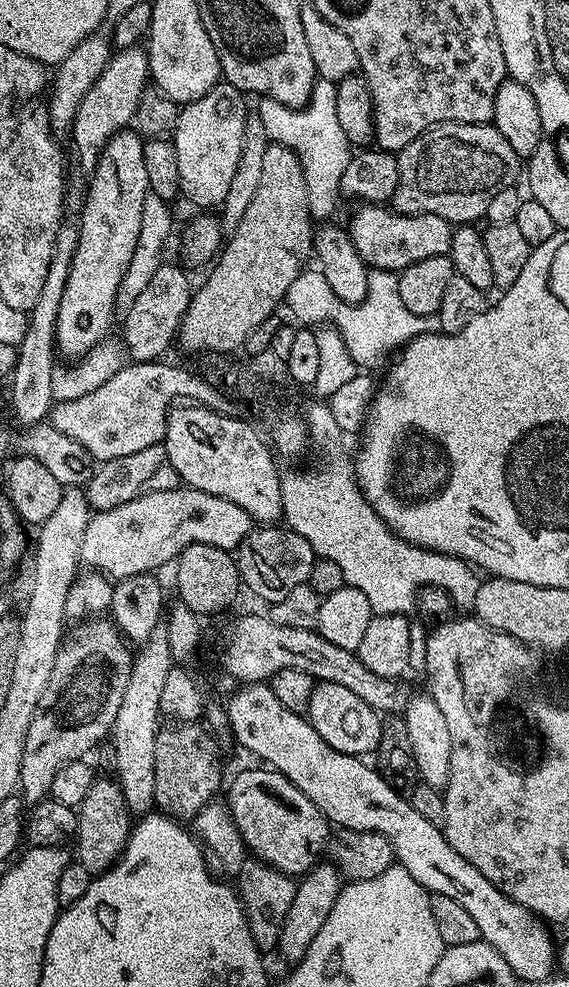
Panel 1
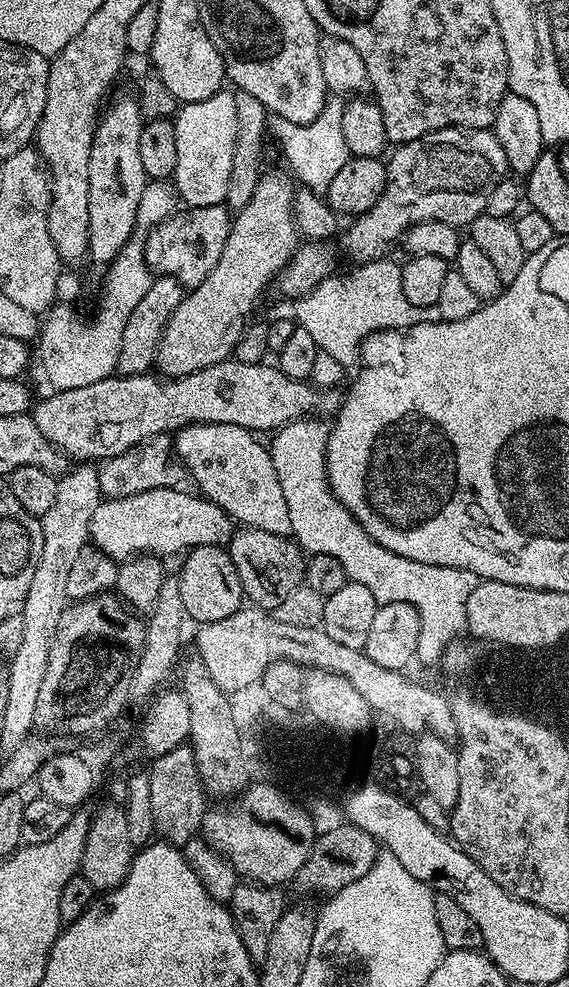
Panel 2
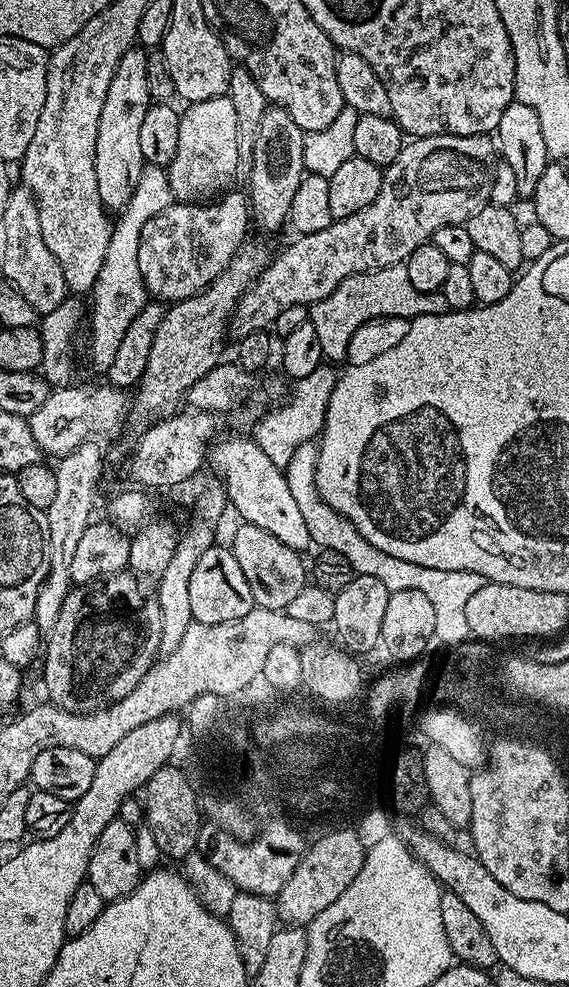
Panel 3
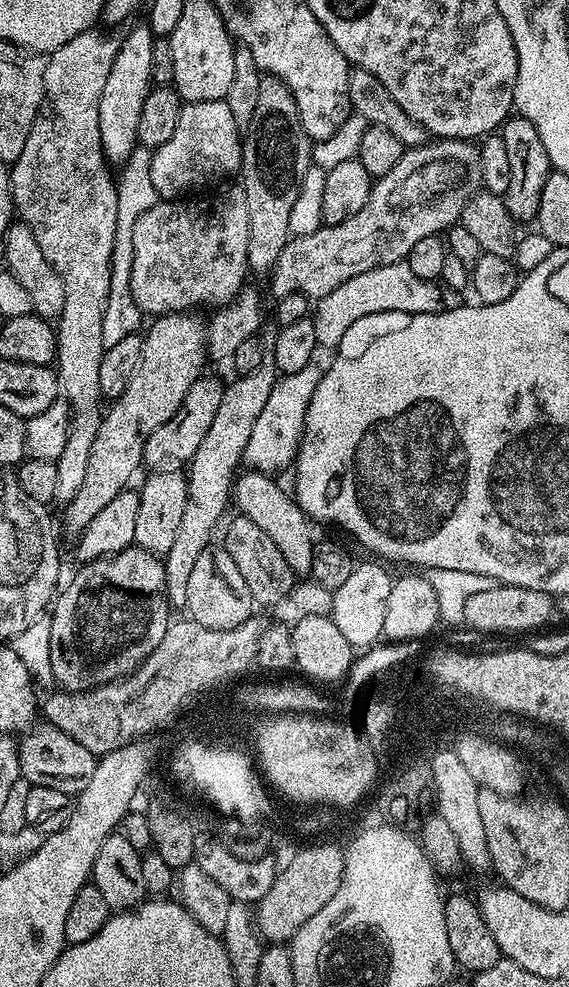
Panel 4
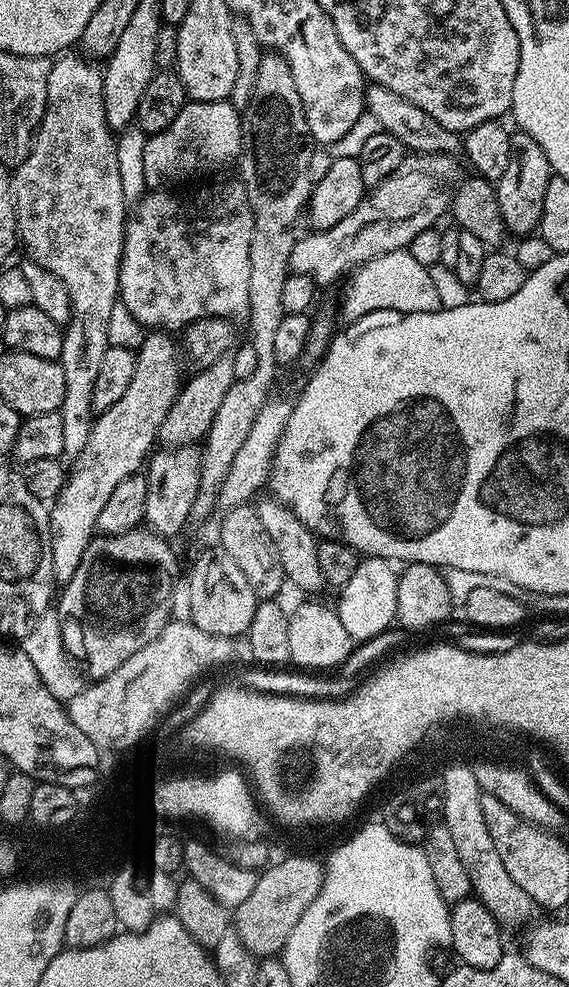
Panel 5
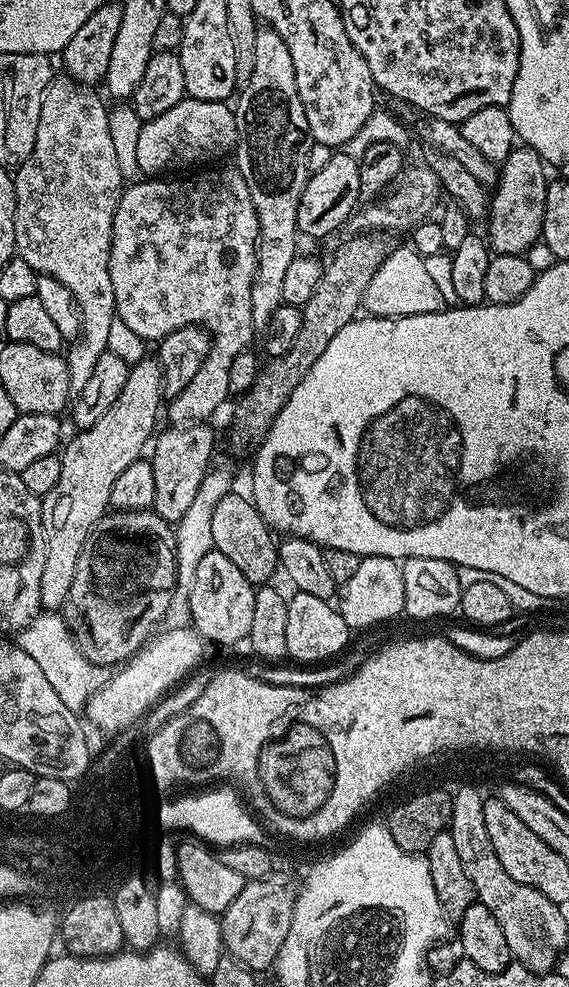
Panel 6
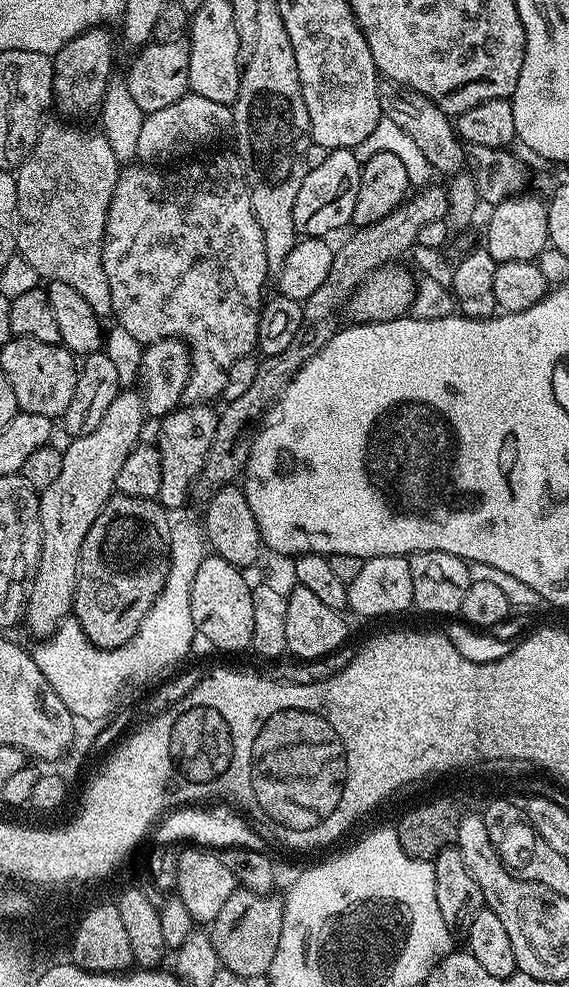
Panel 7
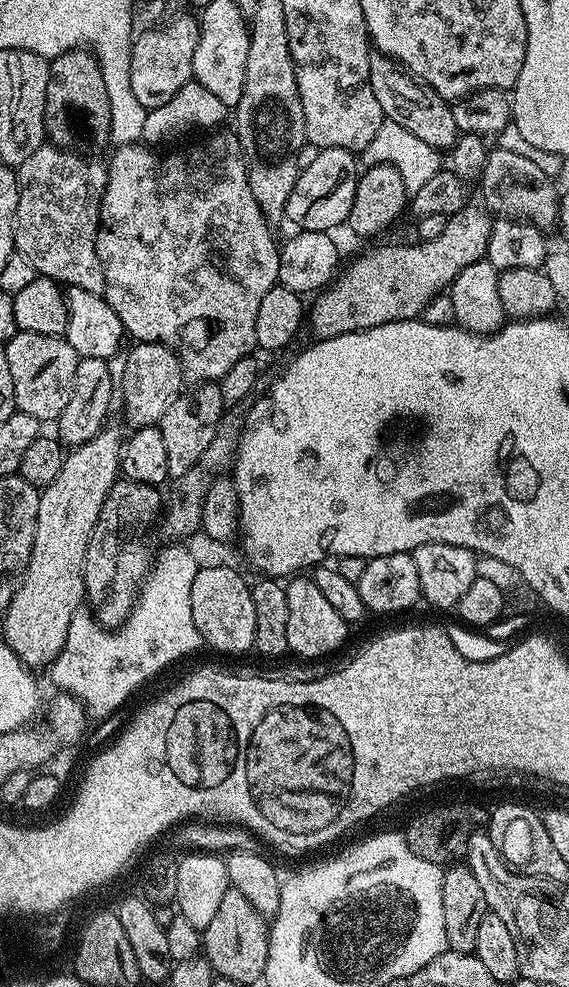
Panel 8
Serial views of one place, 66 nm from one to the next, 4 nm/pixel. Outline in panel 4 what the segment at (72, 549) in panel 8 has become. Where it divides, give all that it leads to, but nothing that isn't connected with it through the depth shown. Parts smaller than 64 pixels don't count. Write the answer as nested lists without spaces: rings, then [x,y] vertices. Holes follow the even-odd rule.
[[[195,311],[190,312],[171,312],[165,316],[157,316],[151,321],[152,329],[148,333],[143,333],[140,341],[142,359],[138,362],[138,371],[134,373],[134,378],[126,385],[126,390],[111,401],[112,408],[103,413],[100,425],[98,426],[98,438],[94,438],[94,447],[90,452],[90,466],[86,466],[86,479],[82,486],[78,486],[78,494],[68,501],[64,512],[64,524],[73,534],[83,532],[86,526],[90,526],[90,521],[94,519],[94,514],[102,510],[120,492],[129,487],[132,475],[144,464],[144,447],[148,441],[148,436],[162,426],[177,412],[186,398],[186,390],[194,386],[194,382],[200,379],[205,371],[204,360],[209,359],[208,342],[206,339],[206,320],[200,317]]]

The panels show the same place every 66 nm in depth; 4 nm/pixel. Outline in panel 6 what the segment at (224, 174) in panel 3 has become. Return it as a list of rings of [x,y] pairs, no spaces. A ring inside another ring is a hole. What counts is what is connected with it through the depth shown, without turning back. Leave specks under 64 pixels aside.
[[[185,98],[178,102],[178,106],[170,106],[166,114],[158,114],[158,118],[141,123],[138,166],[145,177],[160,178],[175,173],[172,172],[175,168],[188,168],[191,164],[204,166],[219,161],[216,160],[219,156],[227,152],[229,155],[235,149],[237,139],[236,113],[227,103]]]

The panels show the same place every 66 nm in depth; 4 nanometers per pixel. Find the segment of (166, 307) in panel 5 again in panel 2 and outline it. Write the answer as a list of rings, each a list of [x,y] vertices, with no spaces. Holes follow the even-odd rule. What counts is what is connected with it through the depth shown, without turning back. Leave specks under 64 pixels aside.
[[[224,204],[201,208],[185,207],[173,212],[148,233],[144,251],[148,269],[156,276],[173,276],[185,289],[198,287],[202,278],[206,278],[206,274],[214,270],[218,258],[222,258],[222,246],[226,246],[233,219],[233,213]]]

